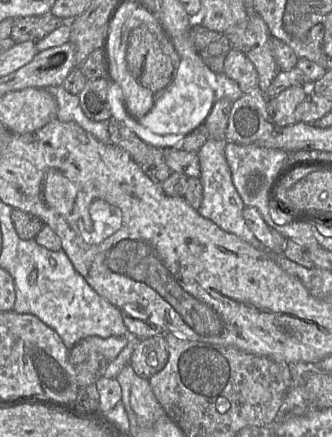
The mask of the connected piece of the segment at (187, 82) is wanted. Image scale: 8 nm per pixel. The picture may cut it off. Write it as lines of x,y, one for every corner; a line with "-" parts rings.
186,56
186,59
182,60
182,62
180,60
177,75
171,85
161,96
156,98
153,108
139,120
142,126
158,135
179,134
185,136
199,125
205,123
215,102
215,92
204,77
203,61
199,56
197,57
200,61
192,61
189,56

